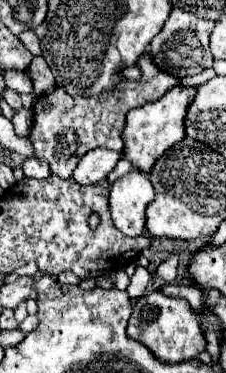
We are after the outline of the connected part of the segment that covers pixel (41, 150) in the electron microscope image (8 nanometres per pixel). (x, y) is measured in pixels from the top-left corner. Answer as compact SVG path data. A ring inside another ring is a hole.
M144 52L144 56L138 58L136 66L140 68L142 76L140 80L124 80L116 90L106 90L104 94L98 94L96 98L72 98L62 86L56 86L52 92L36 96L32 112L32 130L30 140L34 144L36 156L46 158L52 174L60 178L70 178L76 164L78 154L86 154L94 148L110 148L116 152L122 152L122 130L126 124L126 114L132 108L140 108L148 102L154 102L164 96L166 90L178 84L178 76L164 74L156 62L152 62L152 56Z

